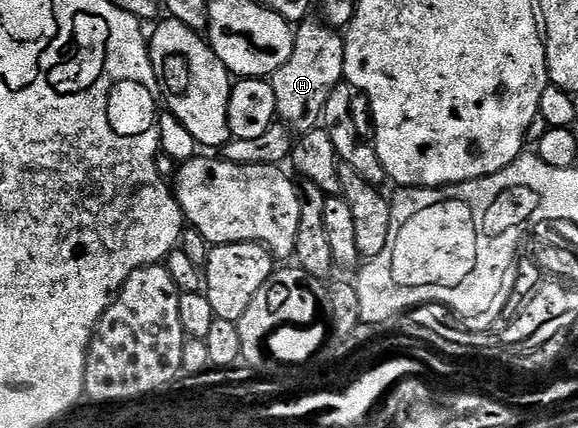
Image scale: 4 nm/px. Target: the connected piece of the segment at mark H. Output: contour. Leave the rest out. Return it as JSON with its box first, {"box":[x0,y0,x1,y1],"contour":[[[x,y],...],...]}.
{"box":[272,17,346,133],"contour":[[[307,17],[297,24],[292,45],[292,57],[288,57],[288,61],[284,61],[284,65],[280,65],[280,69],[272,76],[276,105],[278,106],[277,118],[294,133],[311,131],[313,127],[322,123],[322,110],[328,101],[328,93],[335,85],[343,82],[346,74],[344,69],[345,38],[335,28],[328,27],[325,22],[315,19]]]}

